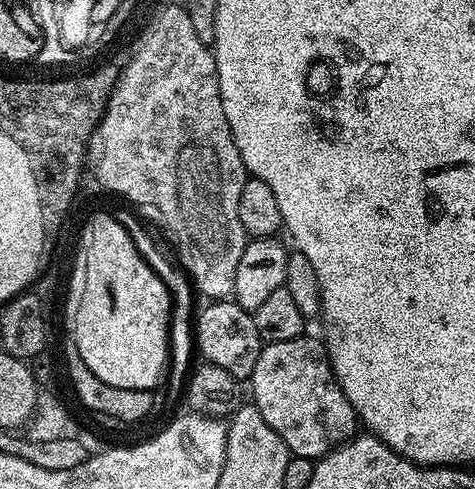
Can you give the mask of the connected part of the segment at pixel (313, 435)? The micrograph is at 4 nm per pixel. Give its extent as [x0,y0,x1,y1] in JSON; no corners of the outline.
[249,335,357,459]

